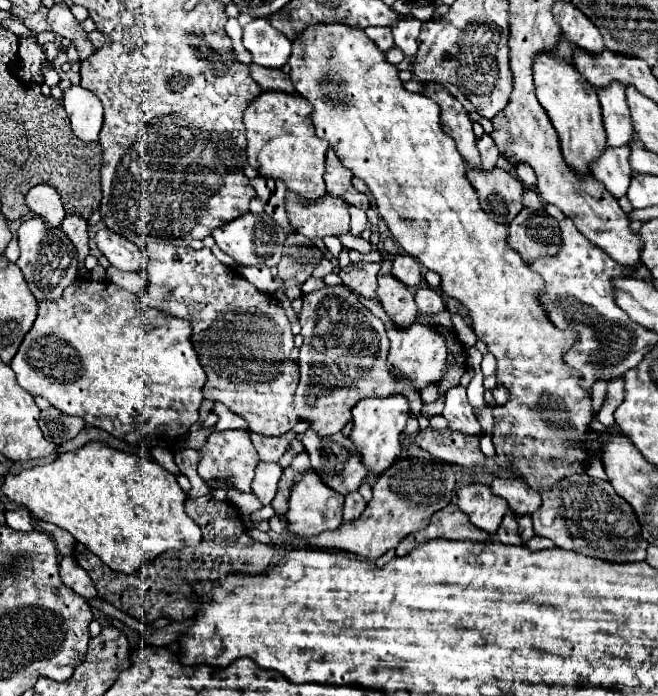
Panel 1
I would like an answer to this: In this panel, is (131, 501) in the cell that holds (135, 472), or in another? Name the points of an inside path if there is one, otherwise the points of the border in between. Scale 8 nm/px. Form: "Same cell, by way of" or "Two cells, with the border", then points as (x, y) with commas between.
Same cell, by way of (129, 482), (132, 501)

